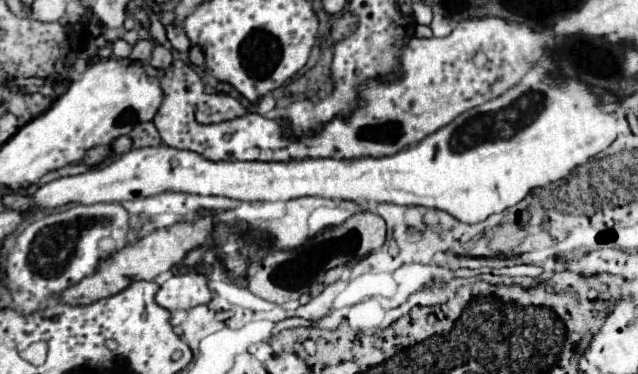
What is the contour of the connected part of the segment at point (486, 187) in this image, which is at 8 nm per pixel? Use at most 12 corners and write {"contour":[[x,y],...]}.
{"contour":[[577,79],[519,83],[379,159],[167,145],[33,211],[163,191],[421,205],[479,223],[617,137]]}

